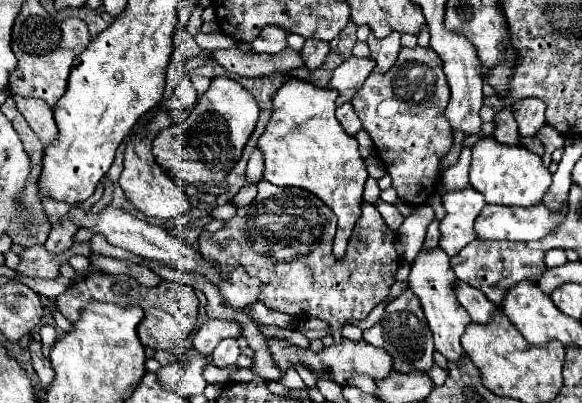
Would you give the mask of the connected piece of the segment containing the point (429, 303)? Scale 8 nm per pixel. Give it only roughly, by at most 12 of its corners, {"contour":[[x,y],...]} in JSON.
{"contour":[[440,247],[420,251],[408,287],[420,299],[434,349],[464,361],[472,319],[452,291]]}

